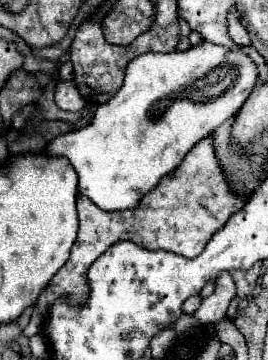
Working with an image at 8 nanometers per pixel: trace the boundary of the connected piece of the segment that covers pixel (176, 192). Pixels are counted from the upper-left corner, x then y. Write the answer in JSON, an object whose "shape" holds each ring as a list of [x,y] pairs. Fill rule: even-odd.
{"shape":[[[206,137],[200,143],[194,145],[194,149],[188,151],[184,161],[178,165],[176,171],[166,175],[154,191],[146,193],[138,207],[126,209],[126,211],[102,211],[90,199],[84,195],[78,197],[78,219],[80,219],[80,231],[78,239],[72,247],[72,255],[66,261],[66,265],[54,275],[46,291],[42,291],[36,307],[42,315],[48,313],[54,299],[66,295],[74,303],[84,303],[88,295],[88,283],[86,283],[86,271],[98,255],[102,255],[112,243],[118,241],[134,241],[142,245],[144,249],[164,249],[178,253],[182,257],[196,257],[204,251],[210,237],[230,219],[230,215],[238,209],[242,209],[244,201],[238,199],[232,189],[228,187],[222,169],[216,163],[212,141]]]}

